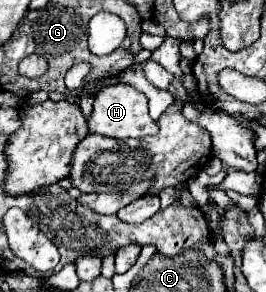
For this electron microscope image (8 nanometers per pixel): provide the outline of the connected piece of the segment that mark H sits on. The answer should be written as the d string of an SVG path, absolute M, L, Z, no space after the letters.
M116 83L100 89L94 99L94 109L88 117L90 133L100 133L112 139L144 139L148 135L156 135L156 123L148 115L148 99L136 91L132 85Z

